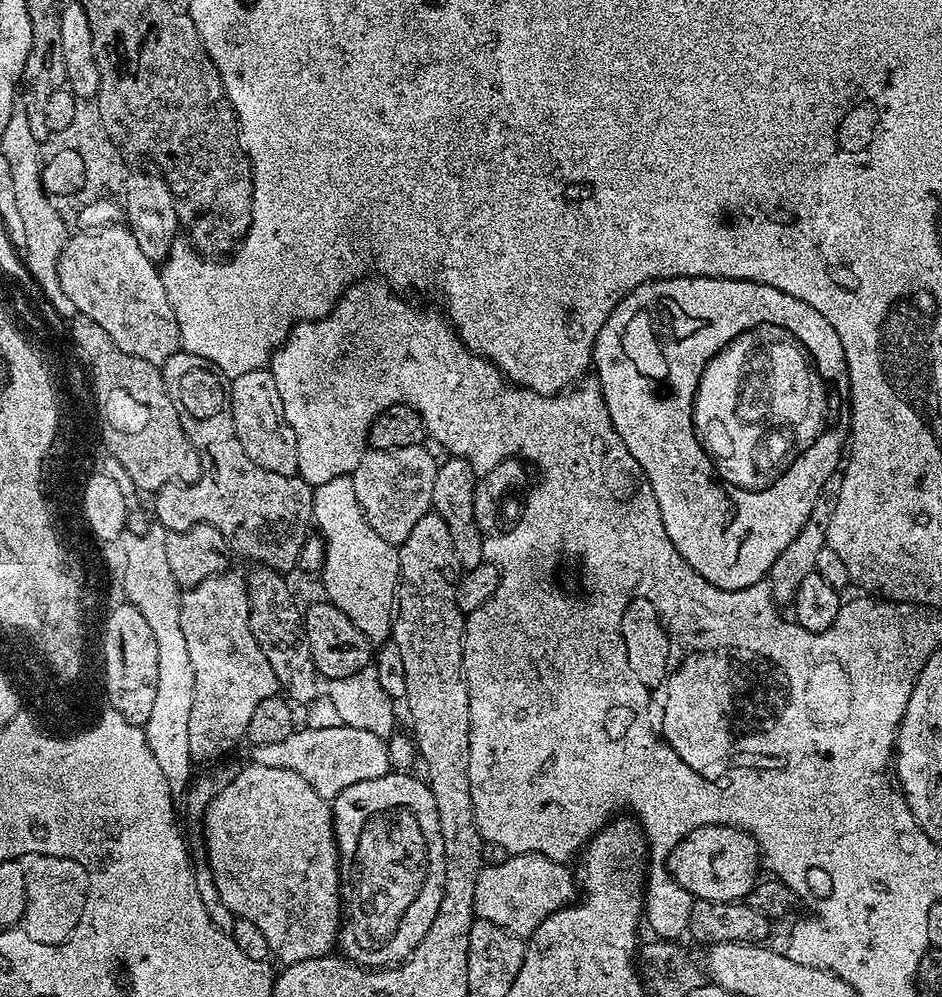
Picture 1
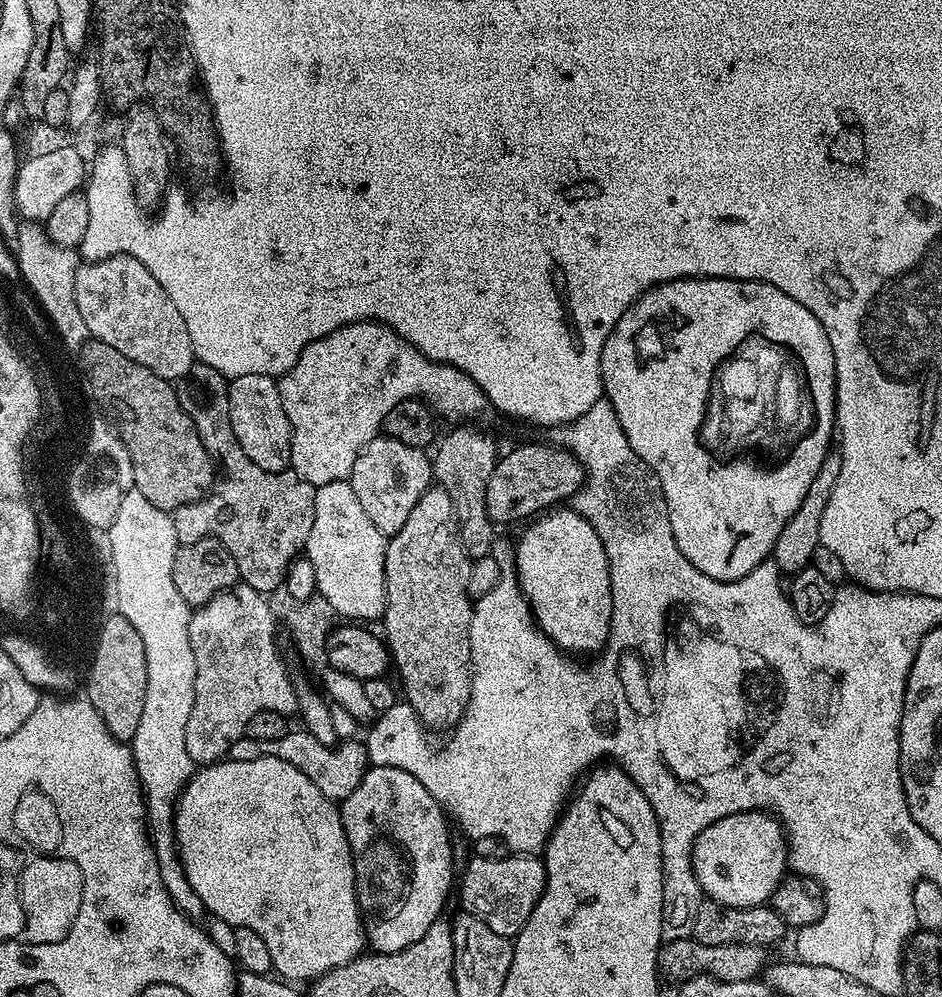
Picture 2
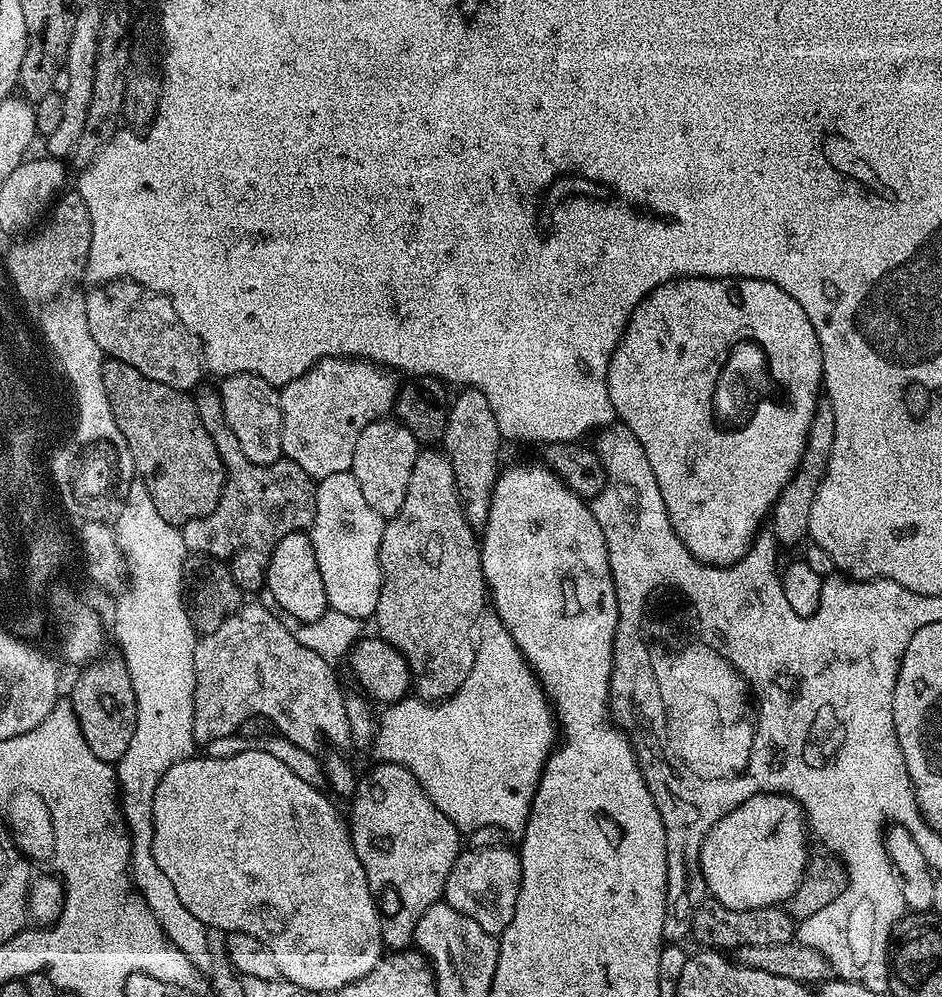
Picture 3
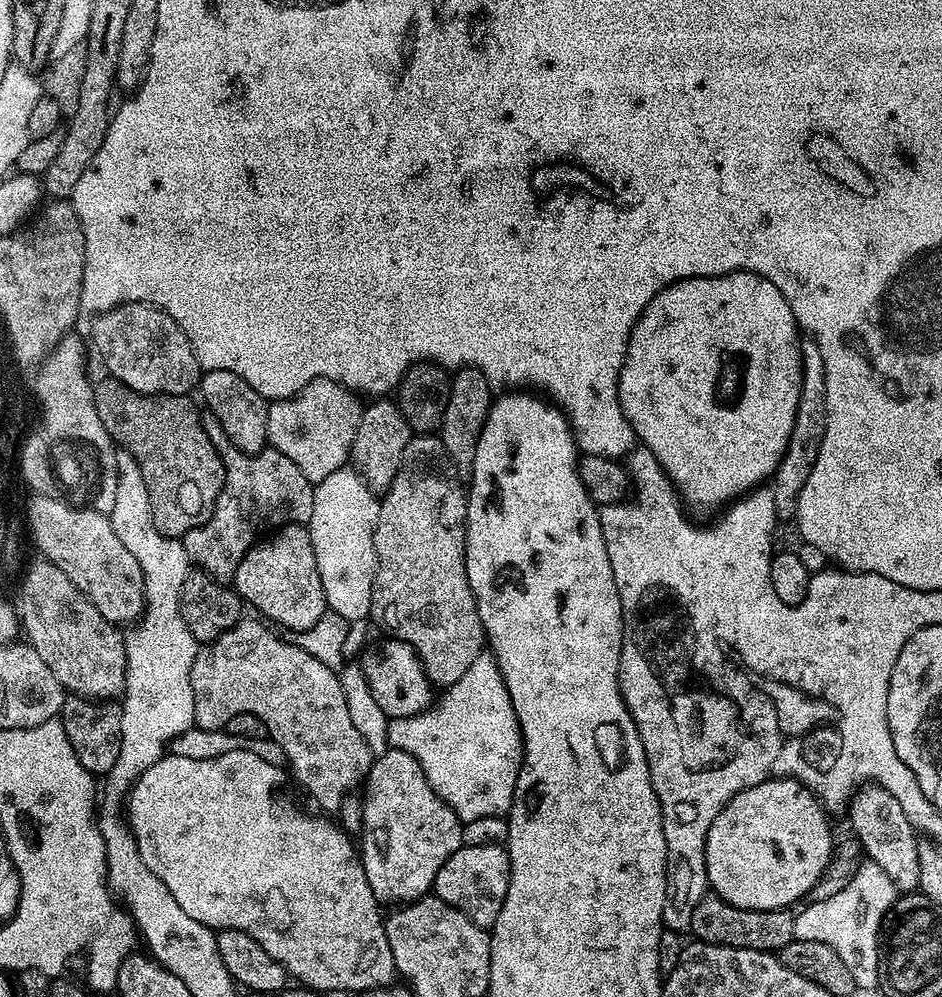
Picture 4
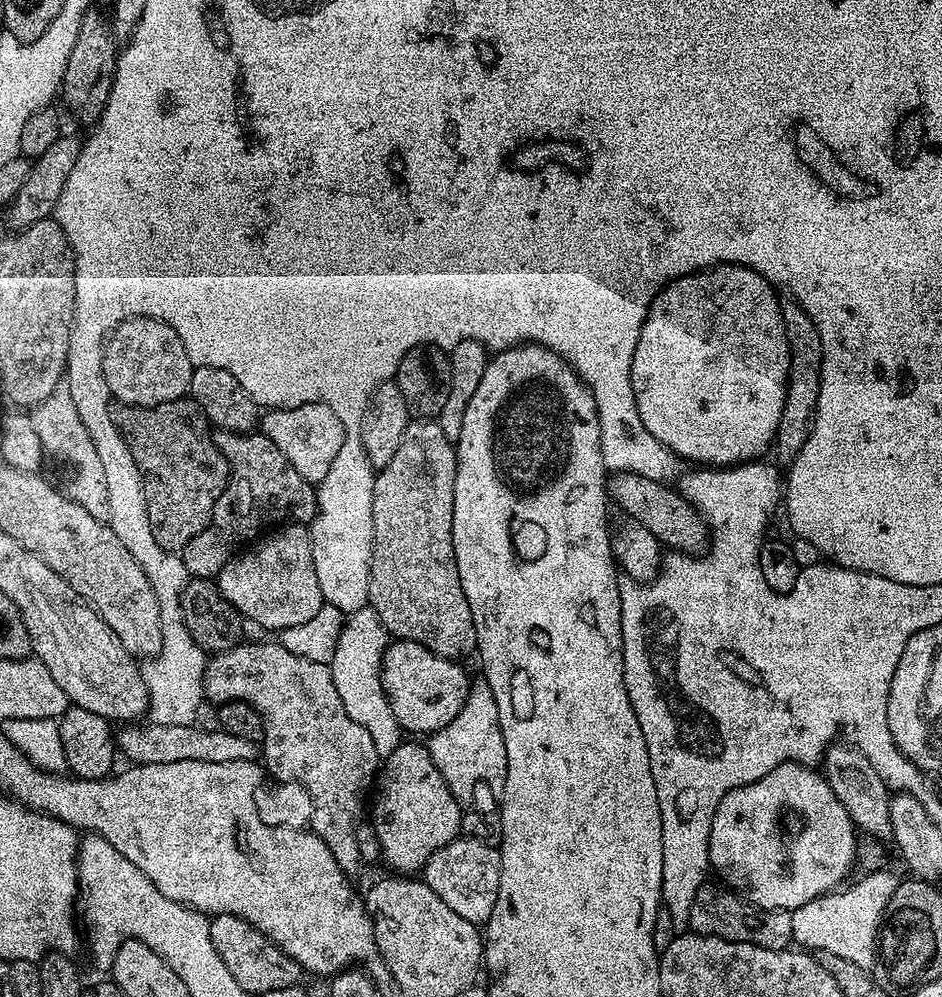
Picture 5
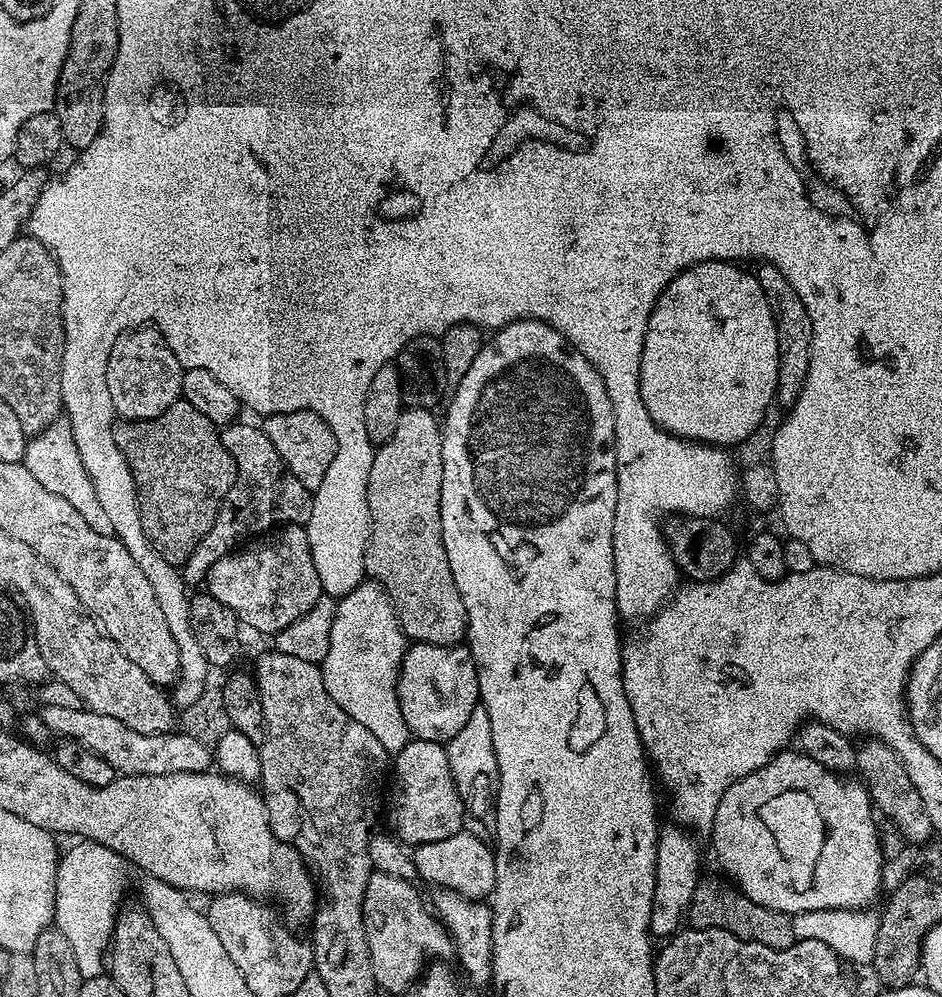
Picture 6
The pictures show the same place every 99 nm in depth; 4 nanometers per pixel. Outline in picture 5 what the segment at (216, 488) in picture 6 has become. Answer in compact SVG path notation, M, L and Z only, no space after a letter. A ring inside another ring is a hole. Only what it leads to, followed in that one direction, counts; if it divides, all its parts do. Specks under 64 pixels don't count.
M191 398L159 404L153 408L135 408L129 404L120 404L117 409L117 412L115 409L111 413L111 417L130 454L134 454L134 462L142 474L146 514L150 518L150 530L154 530L154 542L158 542L158 546L162 546L167 552L183 553L186 542L206 530L218 498L222 498L222 494L228 489L228 463L222 450L214 446L214 429L208 423L206 414Z

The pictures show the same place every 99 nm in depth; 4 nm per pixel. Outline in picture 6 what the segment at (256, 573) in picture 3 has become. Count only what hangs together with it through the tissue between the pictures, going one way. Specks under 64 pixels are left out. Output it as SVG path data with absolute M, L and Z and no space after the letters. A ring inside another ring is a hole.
M233 422L220 428L222 446L230 450L230 458L236 463L236 481L228 492L228 499L220 504L218 514L214 518L214 526L194 546L194 554L182 565L185 584L203 585L208 579L210 566L218 562L218 558L235 552L245 542L285 524L307 526L312 509L312 492L290 474L286 462L274 450L274 442L266 438L263 427L252 424ZM260 532L260 533L259 533ZM252 536L252 537L251 537Z

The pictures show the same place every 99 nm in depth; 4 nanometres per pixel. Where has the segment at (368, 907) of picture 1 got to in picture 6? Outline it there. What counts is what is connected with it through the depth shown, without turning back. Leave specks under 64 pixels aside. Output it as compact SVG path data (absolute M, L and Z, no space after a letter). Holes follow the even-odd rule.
M409 739L391 761L387 788L387 827L401 844L415 846L435 842L464 831L464 800L458 794L458 786L454 786L454 774L450 774L448 750L444 744Z

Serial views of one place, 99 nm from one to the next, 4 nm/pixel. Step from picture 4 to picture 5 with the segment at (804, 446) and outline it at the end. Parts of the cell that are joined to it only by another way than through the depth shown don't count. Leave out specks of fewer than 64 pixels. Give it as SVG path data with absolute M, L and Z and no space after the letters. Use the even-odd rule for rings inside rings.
M791 298L780 301L782 310L782 326L786 326L786 342L790 354L790 370L786 398L782 406L782 418L778 418L778 430L774 441L774 452L780 455L779 463L787 466L800 453L804 439L812 431L812 420L816 416L816 403L820 389L820 371L822 370L822 338L818 338L818 330L814 322L810 322L810 314L802 310L800 303Z

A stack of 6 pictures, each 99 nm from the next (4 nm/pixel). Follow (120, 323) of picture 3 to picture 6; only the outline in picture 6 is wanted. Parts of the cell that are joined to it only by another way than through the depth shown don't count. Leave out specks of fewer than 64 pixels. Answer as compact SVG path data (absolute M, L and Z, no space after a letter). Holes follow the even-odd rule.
M136 326L114 342L104 364L104 387L111 411L120 420L158 418L175 400L181 399L182 374L178 358L152 326Z

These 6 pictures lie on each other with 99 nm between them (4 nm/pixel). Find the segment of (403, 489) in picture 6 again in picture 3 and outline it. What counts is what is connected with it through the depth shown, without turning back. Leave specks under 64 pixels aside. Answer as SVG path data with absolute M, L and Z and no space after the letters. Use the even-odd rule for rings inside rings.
M432 446L425 447L416 455L414 470L410 474L410 486L406 488L406 502L402 502L402 510L398 510L398 514L391 517L384 525L382 542L380 543L380 597L378 598L378 606L374 617L374 623L380 627L377 628L379 635L383 636L386 643L397 648L406 658L408 669L412 671L412 688L419 699L425 702L446 700L459 690L462 682L466 682L466 678L474 666L476 631L481 615L485 611L484 604L486 608L486 585L482 574L478 536L474 529L468 525L464 507L460 505L460 496L456 493L456 479L454 478L452 464L443 451Z

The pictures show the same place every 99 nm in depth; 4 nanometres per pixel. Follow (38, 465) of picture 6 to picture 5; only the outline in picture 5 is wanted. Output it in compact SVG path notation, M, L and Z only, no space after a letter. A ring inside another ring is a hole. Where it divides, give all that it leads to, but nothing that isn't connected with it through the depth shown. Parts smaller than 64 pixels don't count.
M67 387L55 388L50 398L43 400L31 413L31 418L45 453L68 467L66 495L78 502L78 506L82 506L86 514L105 522L110 521L110 494L106 494L106 470L102 470L98 450L94 450L94 442L90 434L86 434L82 418L78 418L78 409L74 406L74 398L70 398Z

